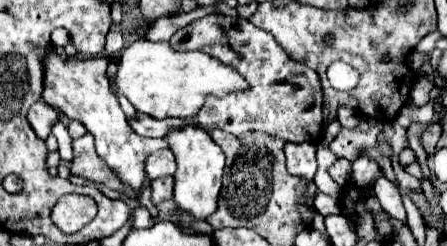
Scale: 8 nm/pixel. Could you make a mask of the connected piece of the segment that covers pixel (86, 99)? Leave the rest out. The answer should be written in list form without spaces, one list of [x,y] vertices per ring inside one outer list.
[[[49,50],[45,56],[45,72],[43,72],[43,94],[41,98],[51,106],[69,116],[71,120],[81,122],[89,134],[95,138],[97,154],[109,164],[117,176],[133,186],[139,192],[139,186],[145,180],[145,160],[151,152],[167,148],[165,138],[143,138],[135,134],[125,122],[125,114],[119,106],[117,96],[109,88],[107,80],[107,58],[93,60],[77,60],[77,58],[61,58],[55,50]]]

